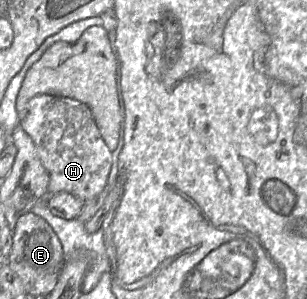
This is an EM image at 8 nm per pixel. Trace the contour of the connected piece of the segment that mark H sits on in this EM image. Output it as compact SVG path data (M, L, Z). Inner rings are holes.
M41 94L28 102L27 115L19 126L33 140L39 159L49 174L46 199L68 192L90 201L107 185L112 168L112 151L103 140L90 108L73 98Z

